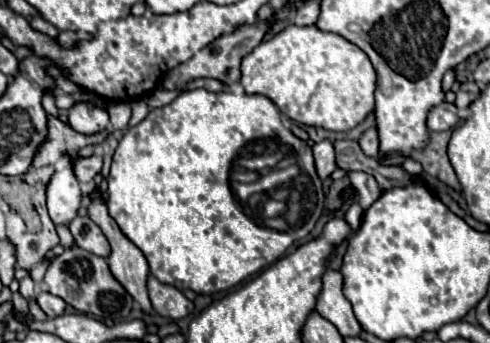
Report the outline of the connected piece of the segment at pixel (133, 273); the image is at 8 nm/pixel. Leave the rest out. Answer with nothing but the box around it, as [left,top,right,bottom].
[88,192,154,314]

